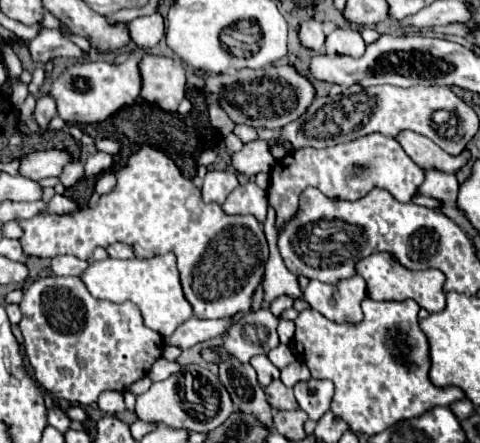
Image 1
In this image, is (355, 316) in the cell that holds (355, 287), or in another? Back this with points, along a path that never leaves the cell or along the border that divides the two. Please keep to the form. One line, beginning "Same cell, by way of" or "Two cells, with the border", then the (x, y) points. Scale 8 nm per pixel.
Same cell, by way of (354, 302)

